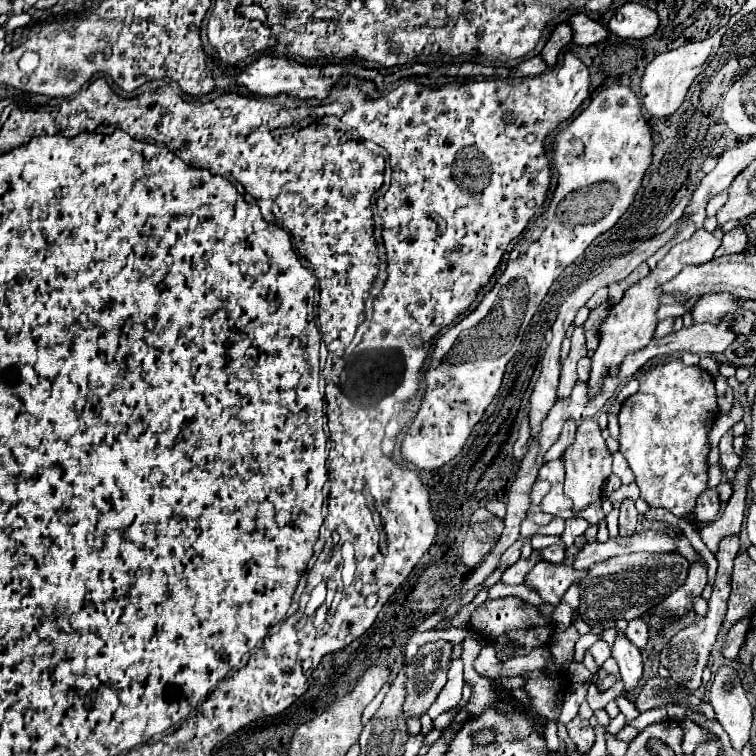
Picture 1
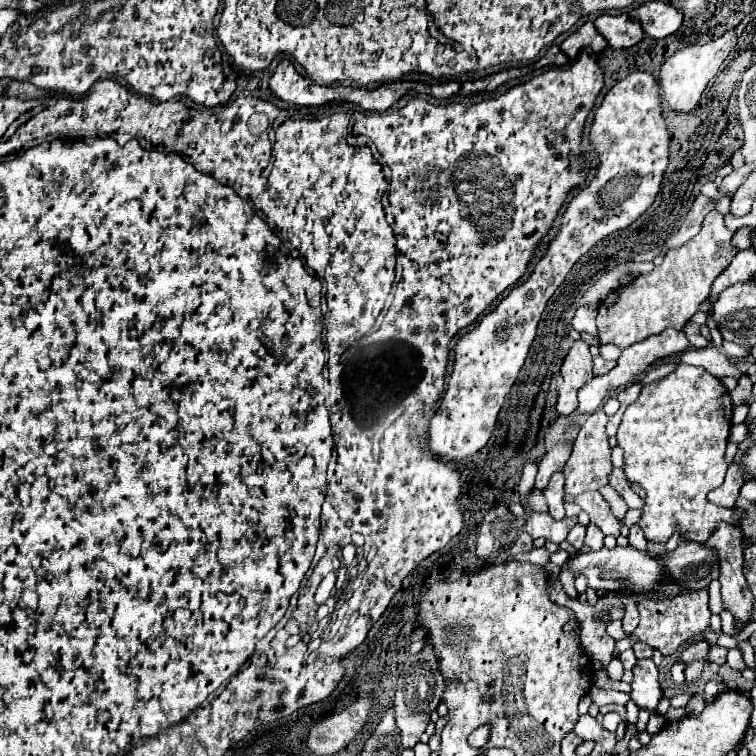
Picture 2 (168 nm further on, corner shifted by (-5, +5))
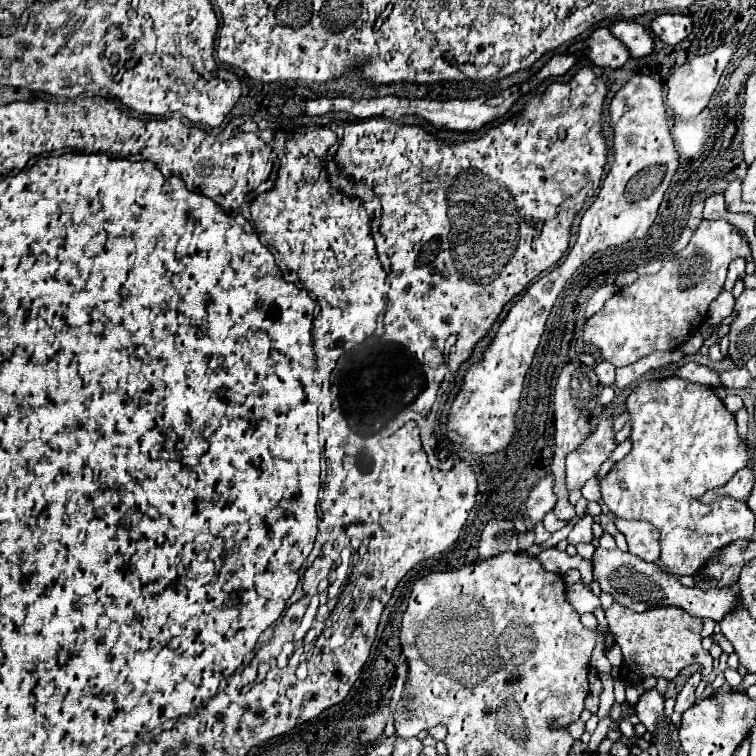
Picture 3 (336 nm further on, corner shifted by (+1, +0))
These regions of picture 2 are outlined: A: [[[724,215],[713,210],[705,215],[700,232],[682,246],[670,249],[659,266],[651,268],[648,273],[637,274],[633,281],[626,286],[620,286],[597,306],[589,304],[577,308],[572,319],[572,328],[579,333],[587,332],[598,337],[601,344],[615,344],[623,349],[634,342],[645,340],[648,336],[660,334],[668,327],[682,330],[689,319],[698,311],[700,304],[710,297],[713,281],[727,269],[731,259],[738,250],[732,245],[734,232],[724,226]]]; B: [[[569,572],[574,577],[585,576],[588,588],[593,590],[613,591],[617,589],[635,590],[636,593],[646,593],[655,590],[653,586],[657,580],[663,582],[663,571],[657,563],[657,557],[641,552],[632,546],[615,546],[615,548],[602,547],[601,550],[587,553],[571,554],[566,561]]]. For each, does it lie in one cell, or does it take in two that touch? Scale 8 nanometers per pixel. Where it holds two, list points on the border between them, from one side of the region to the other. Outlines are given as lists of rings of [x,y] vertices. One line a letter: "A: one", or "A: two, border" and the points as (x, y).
A: two, border (598, 306), (595, 316), (598, 336)
B: one

